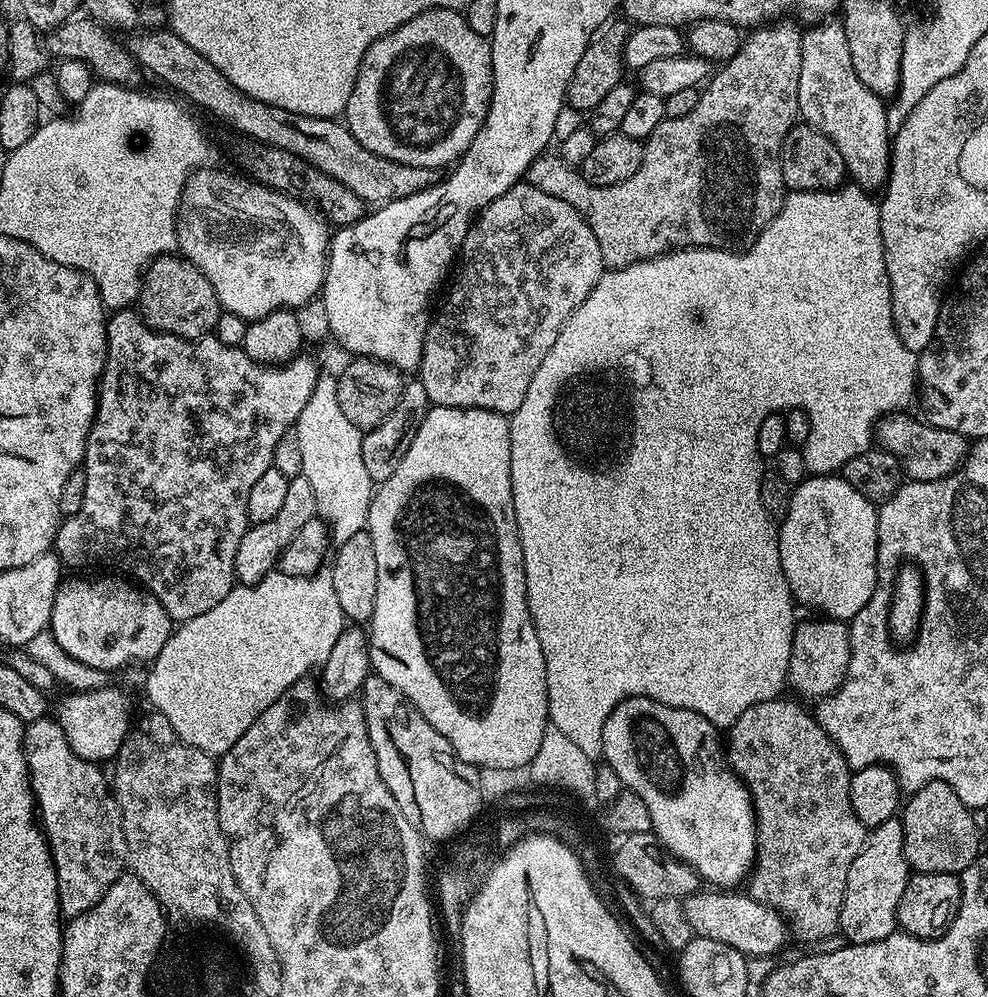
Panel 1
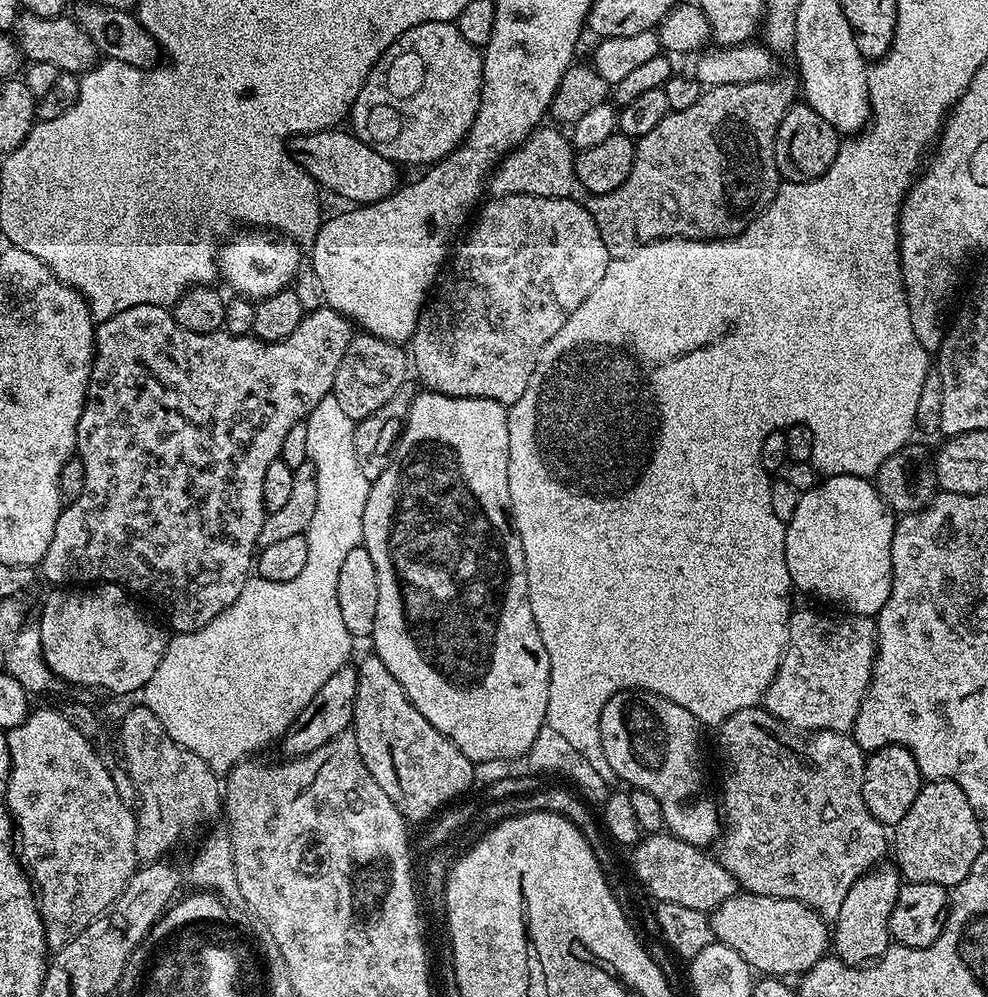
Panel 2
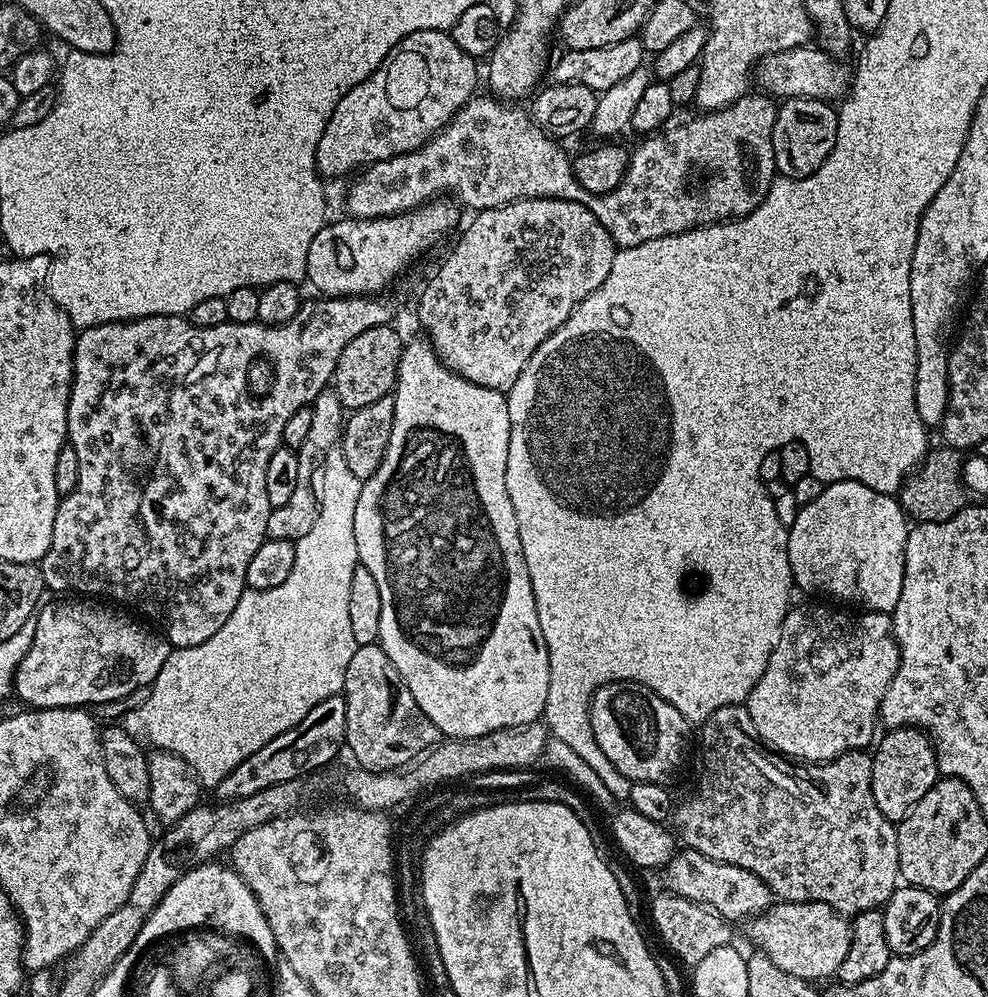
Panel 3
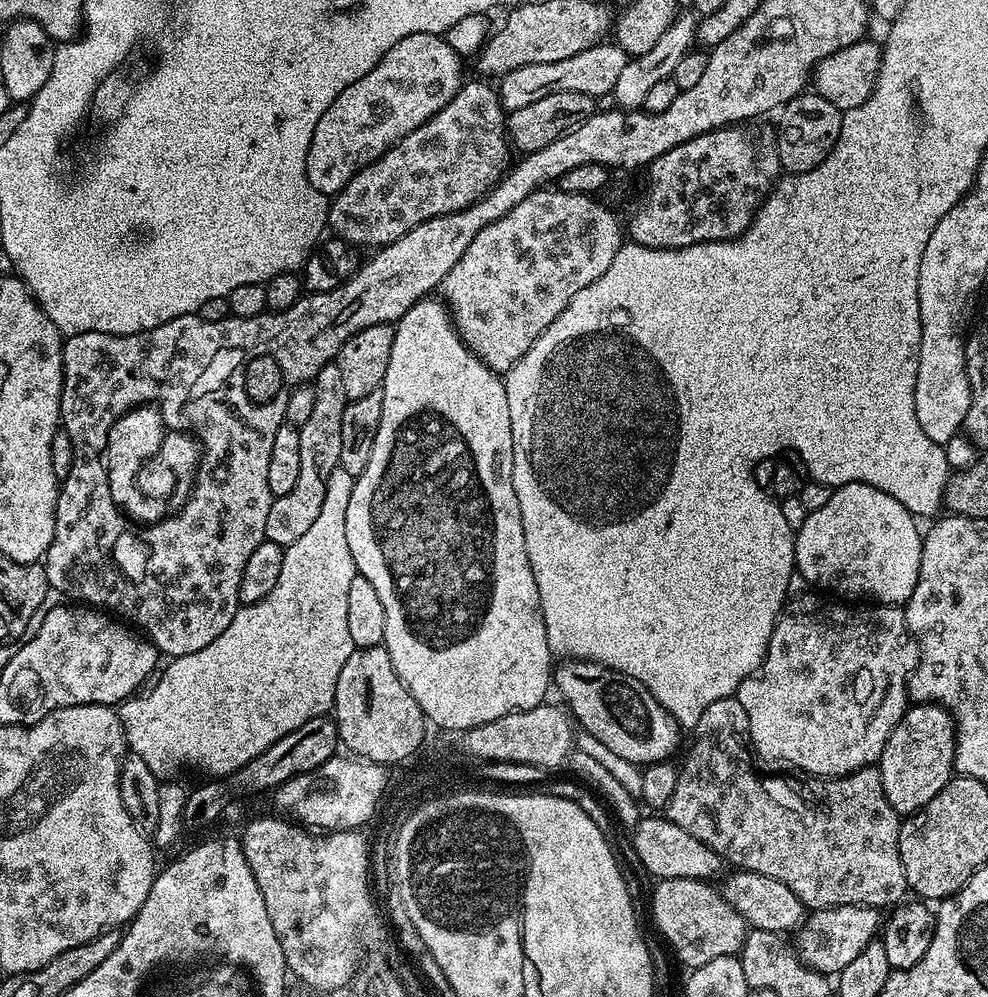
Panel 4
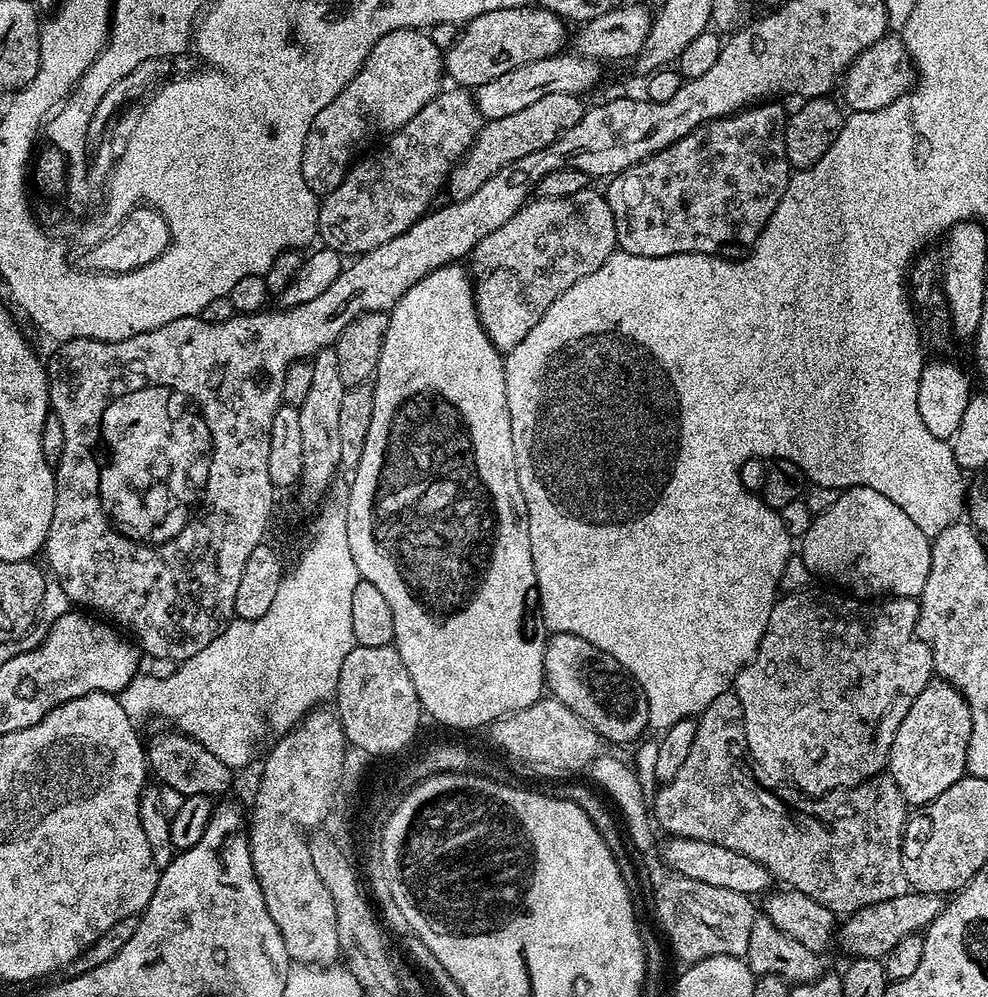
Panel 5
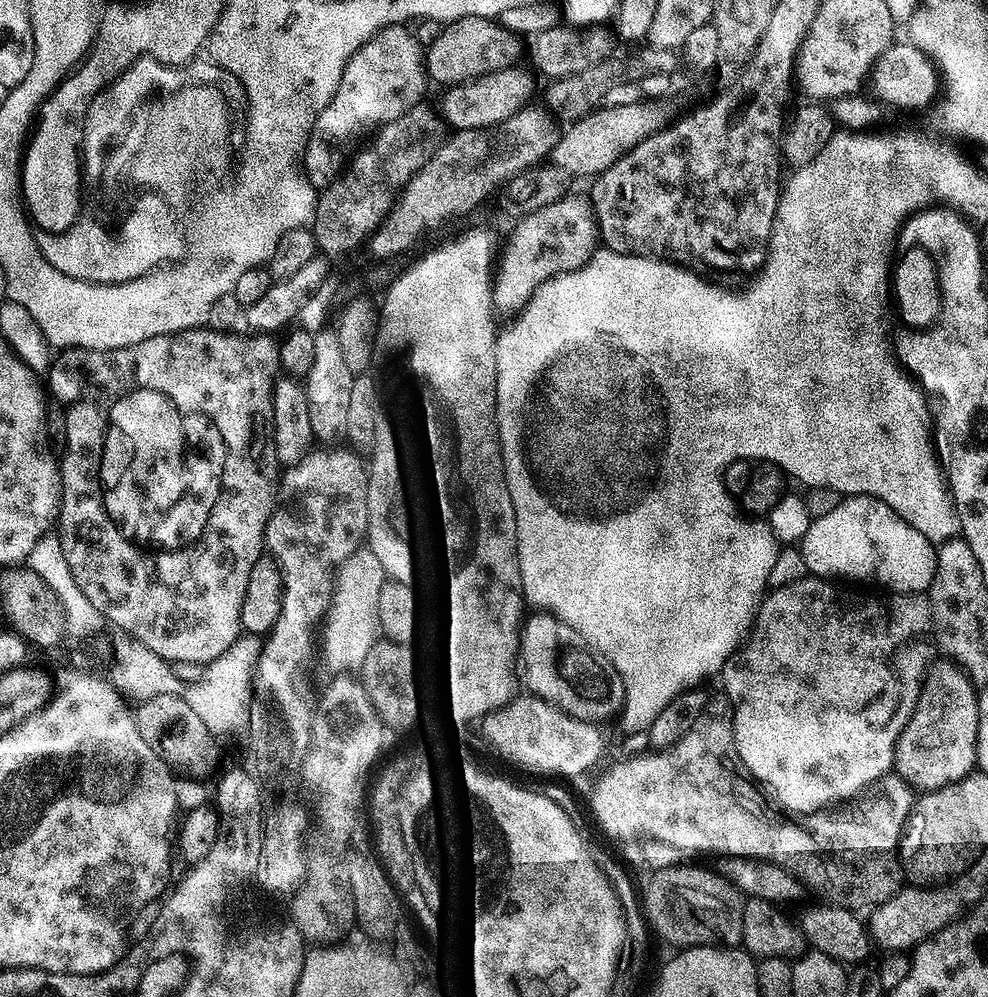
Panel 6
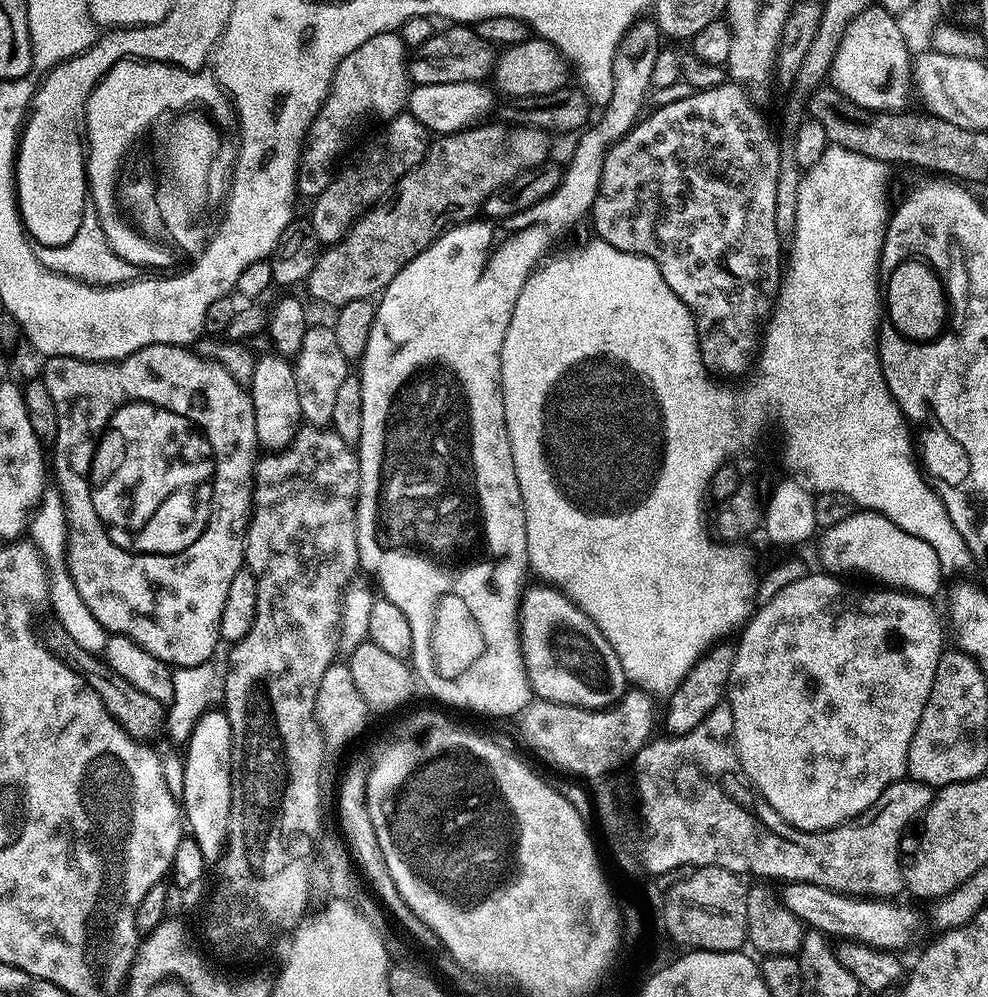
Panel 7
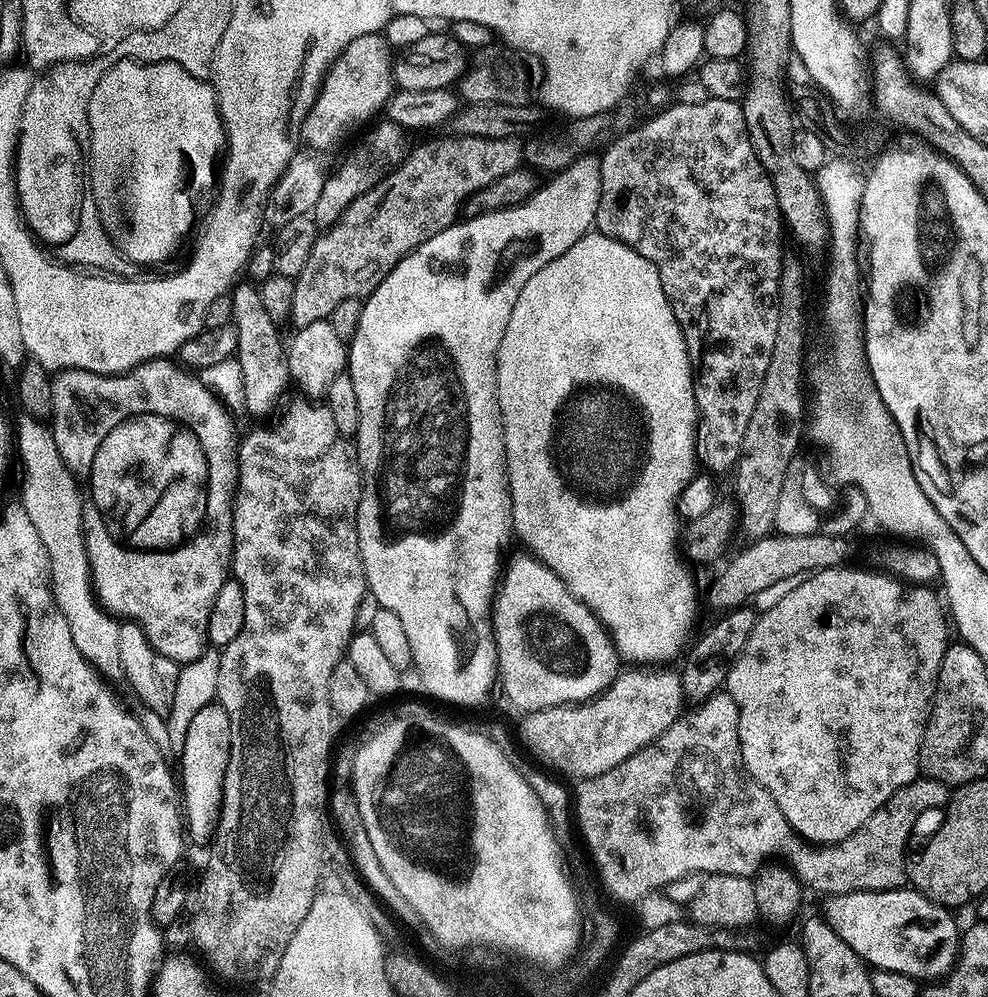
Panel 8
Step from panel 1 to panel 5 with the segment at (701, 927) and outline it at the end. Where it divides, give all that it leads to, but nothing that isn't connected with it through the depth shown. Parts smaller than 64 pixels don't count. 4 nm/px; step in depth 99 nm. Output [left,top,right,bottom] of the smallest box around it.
[838,891,944,958]

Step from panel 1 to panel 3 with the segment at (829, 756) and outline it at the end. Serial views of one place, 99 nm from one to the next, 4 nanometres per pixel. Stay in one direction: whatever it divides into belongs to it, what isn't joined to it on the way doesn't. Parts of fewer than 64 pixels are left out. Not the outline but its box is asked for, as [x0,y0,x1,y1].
[674,704,900,918]

